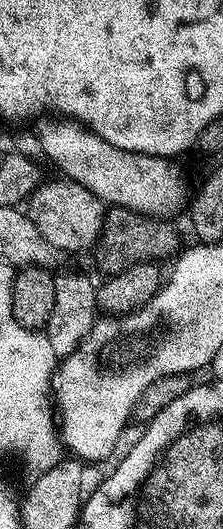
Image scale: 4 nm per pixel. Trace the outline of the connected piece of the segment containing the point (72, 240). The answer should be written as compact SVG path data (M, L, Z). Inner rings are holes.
M70 183L63 185L40 184L33 190L25 202L27 217L35 226L35 230L57 251L63 249L67 253L79 253L82 249L90 250L94 246L99 231L103 226L105 206L102 201Z

